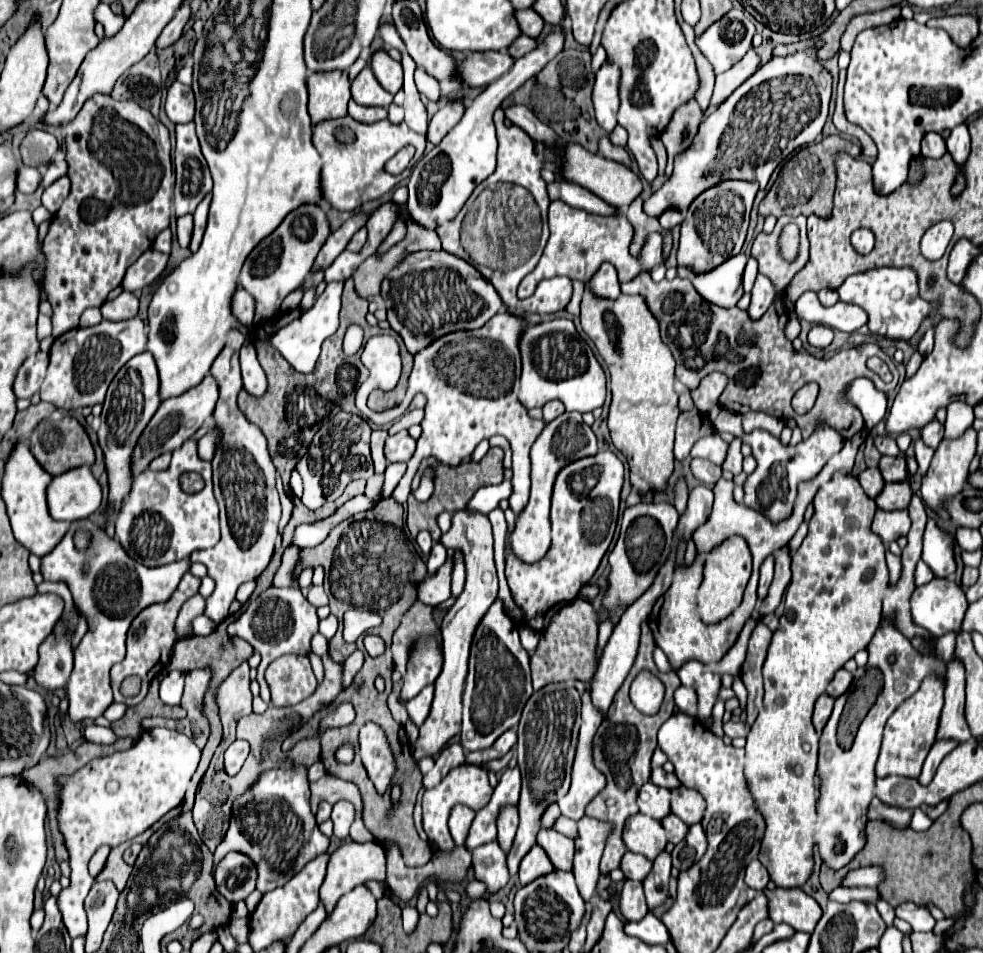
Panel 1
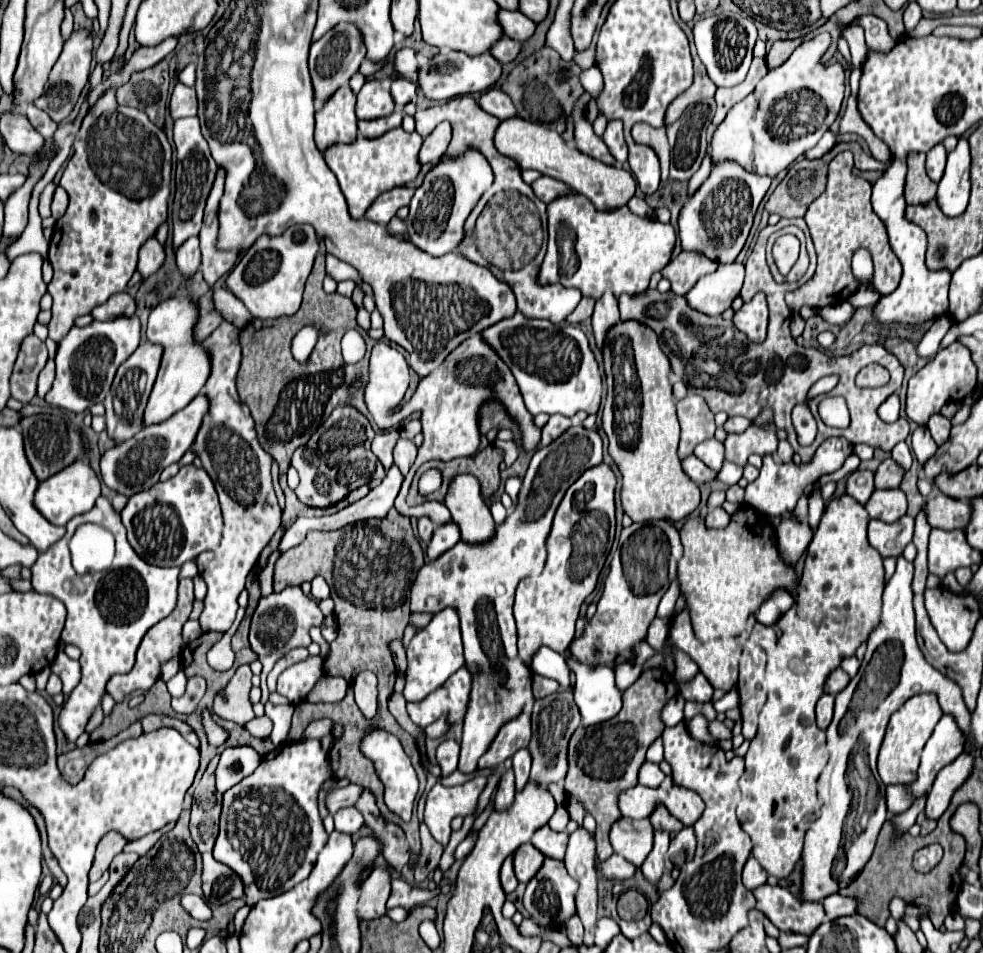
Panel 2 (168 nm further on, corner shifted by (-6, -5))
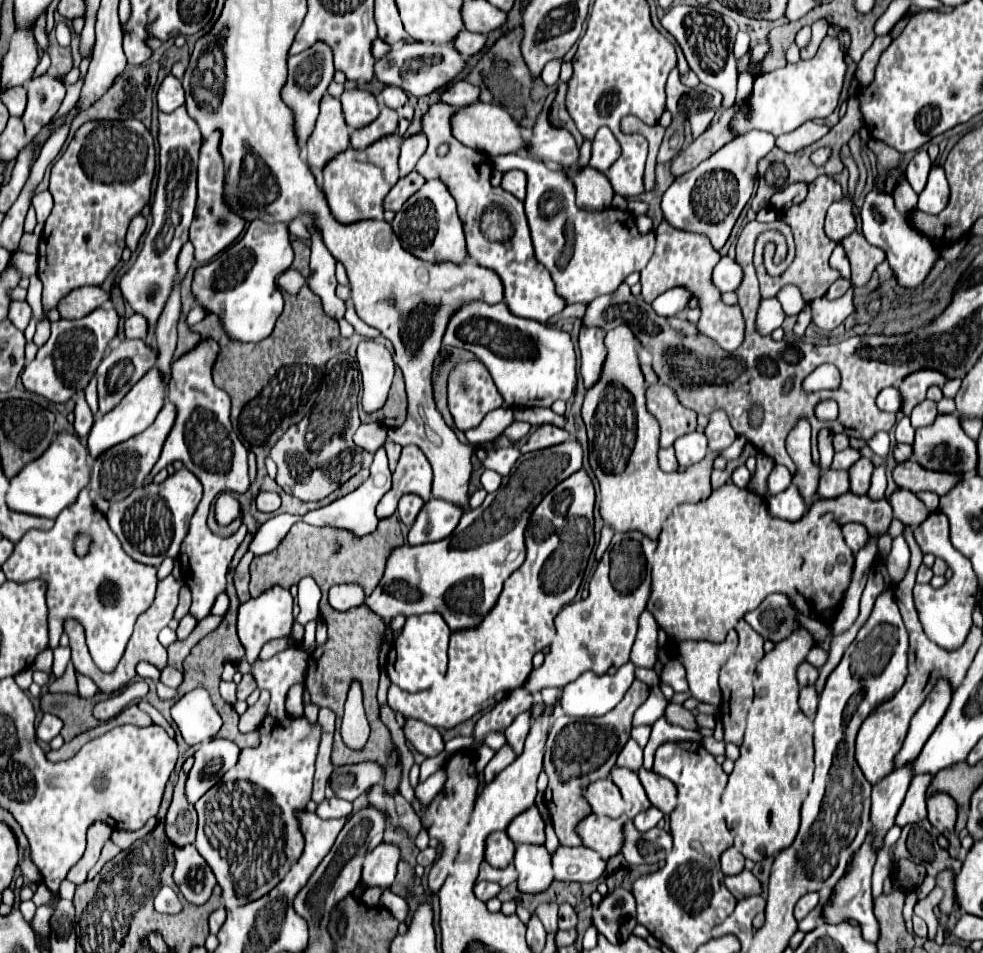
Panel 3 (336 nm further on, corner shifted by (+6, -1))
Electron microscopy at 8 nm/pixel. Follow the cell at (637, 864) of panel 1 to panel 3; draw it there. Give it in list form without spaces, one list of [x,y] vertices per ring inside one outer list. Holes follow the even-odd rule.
[[[560,847],[560,851],[552,855],[552,865],[556,879],[580,883],[600,879],[606,869],[606,861],[588,847]]]

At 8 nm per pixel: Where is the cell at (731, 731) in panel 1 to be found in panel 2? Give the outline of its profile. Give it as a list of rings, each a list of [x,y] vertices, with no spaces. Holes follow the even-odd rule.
[[[710,721],[710,723],[708,723],[708,731],[710,731],[710,735],[712,735],[716,741],[722,741],[722,739],[730,739],[730,737],[732,737],[732,735],[730,735],[730,729],[726,729],[722,721]]]

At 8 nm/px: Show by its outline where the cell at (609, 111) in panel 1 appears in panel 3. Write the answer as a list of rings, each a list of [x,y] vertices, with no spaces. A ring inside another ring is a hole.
[[[600,127],[592,143],[590,167],[606,173],[618,157],[620,157],[620,143],[612,135],[612,131],[608,131],[608,127]]]

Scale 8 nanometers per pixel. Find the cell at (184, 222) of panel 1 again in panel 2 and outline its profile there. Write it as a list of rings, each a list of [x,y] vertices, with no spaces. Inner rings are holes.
[[[198,237],[188,239],[176,253],[176,265],[182,277],[190,279],[198,267],[200,267],[200,247],[198,247]]]

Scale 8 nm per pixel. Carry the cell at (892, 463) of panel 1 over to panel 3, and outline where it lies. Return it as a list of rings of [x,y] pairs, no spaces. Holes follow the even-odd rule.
[[[860,457],[860,461],[850,467],[850,491],[856,495],[866,495],[870,489],[872,471],[872,461],[868,457]]]

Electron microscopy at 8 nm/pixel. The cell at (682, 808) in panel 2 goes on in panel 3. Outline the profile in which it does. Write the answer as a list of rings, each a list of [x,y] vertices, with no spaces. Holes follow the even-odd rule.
[[[640,769],[638,777],[640,777],[652,805],[658,807],[664,815],[670,815],[678,805],[676,785],[672,781],[656,775],[654,771],[646,771],[646,769]]]

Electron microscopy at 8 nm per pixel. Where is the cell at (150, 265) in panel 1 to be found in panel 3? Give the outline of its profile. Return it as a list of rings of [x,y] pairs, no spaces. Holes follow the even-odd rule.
[[[138,215],[136,219],[132,219],[132,223],[128,227],[128,235],[126,235],[126,245],[128,245],[130,251],[136,251],[138,241],[140,241],[144,229],[146,229],[146,219],[142,215]]]

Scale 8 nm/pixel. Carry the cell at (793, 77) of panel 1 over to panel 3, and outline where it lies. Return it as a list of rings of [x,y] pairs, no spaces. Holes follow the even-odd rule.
[[[824,37],[818,53],[812,59],[798,61],[782,69],[758,75],[754,79],[752,93],[746,99],[746,109],[736,105],[736,113],[732,117],[730,129],[736,135],[746,135],[748,131],[758,129],[758,131],[768,131],[774,137],[780,137],[784,133],[798,129],[806,121],[828,117],[838,105],[844,73],[846,73],[846,63],[838,39]]]

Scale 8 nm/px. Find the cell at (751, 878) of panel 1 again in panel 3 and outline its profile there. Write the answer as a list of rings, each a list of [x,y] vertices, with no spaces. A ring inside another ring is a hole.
[[[730,847],[728,851],[724,851],[720,861],[722,861],[724,875],[738,875],[744,871],[744,855],[740,855],[740,851],[736,851],[736,847]]]

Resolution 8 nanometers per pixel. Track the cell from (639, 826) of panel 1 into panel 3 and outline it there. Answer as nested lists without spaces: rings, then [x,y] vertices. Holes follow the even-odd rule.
[[[592,813],[576,827],[576,831],[580,831],[584,847],[594,849],[602,859],[610,859],[622,851],[626,821],[626,817],[612,819]]]

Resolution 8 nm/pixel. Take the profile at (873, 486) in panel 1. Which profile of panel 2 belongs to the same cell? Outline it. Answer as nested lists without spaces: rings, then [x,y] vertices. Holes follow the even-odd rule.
[[[860,469],[850,473],[848,481],[846,481],[846,493],[864,505],[870,499],[870,495],[874,493],[874,473],[860,471]]]

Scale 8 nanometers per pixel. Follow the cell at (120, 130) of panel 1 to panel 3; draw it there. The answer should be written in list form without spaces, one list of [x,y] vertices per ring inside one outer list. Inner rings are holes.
[[[90,119],[74,133],[74,141],[70,141],[64,155],[54,161],[50,173],[54,209],[46,221],[44,243],[40,243],[38,253],[38,277],[44,285],[44,319],[38,321],[34,335],[38,347],[50,335],[48,311],[78,287],[102,285],[120,263],[126,229],[150,203],[154,157],[154,139],[142,121]]]

